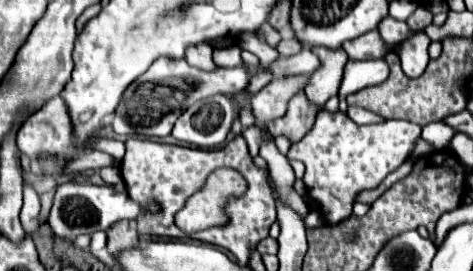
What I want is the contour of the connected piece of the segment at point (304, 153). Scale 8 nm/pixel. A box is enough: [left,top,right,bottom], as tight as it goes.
[288,109,420,225]

